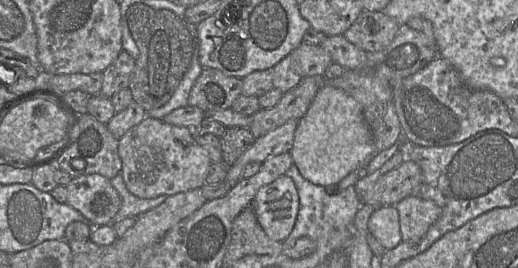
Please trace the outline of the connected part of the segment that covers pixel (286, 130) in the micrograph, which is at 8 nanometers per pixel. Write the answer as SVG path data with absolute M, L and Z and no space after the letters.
M289 119L283 125L256 138L254 143L229 167L226 181L231 187L242 179L244 167L250 162L262 163L266 158L290 152L299 119Z

